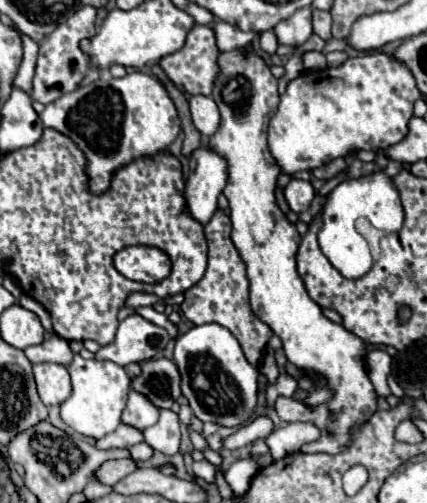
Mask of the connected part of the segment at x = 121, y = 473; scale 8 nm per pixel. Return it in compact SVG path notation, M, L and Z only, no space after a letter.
M106 460L102 466L98 466L94 470L94 478L98 482L102 482L102 484L114 486L120 478L128 476L134 470L136 470L136 462L134 460Z

